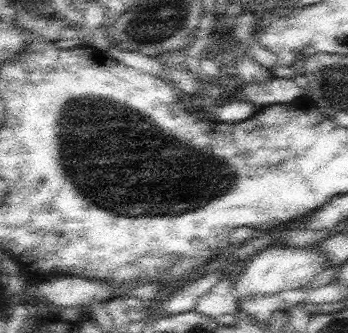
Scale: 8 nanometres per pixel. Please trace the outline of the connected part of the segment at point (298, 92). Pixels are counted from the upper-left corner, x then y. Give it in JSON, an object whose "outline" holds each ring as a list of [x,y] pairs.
{"outline":[[[272,76],[266,82],[243,84],[245,99],[253,102],[261,109],[262,106],[292,103],[298,97],[306,93],[306,89],[300,87],[293,78]]]}

